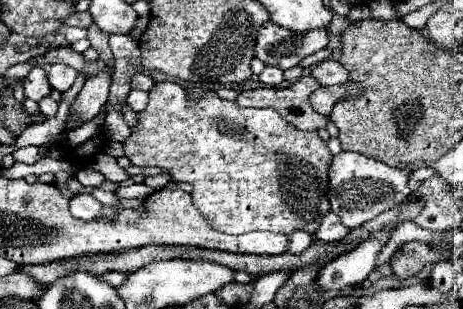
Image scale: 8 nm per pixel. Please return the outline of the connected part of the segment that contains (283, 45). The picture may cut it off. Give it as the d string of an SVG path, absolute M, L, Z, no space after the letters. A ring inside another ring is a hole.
M267 21L255 41L255 55L265 65L275 65L279 69L291 69L301 63L307 55L325 49L329 43L327 29L315 29L311 33L293 33Z

